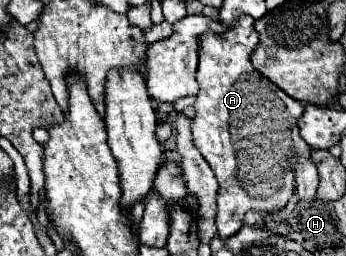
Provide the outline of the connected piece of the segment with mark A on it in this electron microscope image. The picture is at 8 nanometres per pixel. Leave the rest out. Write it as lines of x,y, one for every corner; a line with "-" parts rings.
242,16
236,26
226,34
206,32
200,38
200,58
198,58
198,100
196,116
192,120
194,144
210,164
214,176
218,178
220,190
216,196
216,226
222,240
230,238
244,226
244,216
248,210
256,212
278,212
294,194
296,162
298,158
310,158
310,148
298,134
298,120
302,114
302,102
288,96
274,82
264,78
250,62
250,54
258,46
258,32
254,28
252,16

